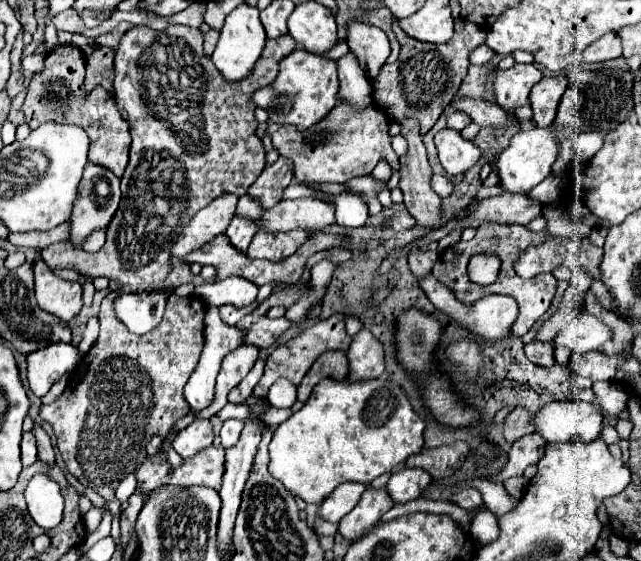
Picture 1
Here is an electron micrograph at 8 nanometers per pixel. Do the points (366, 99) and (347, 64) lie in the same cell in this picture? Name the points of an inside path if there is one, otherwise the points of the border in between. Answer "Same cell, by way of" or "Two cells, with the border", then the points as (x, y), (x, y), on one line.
Same cell, by way of (363, 99)

